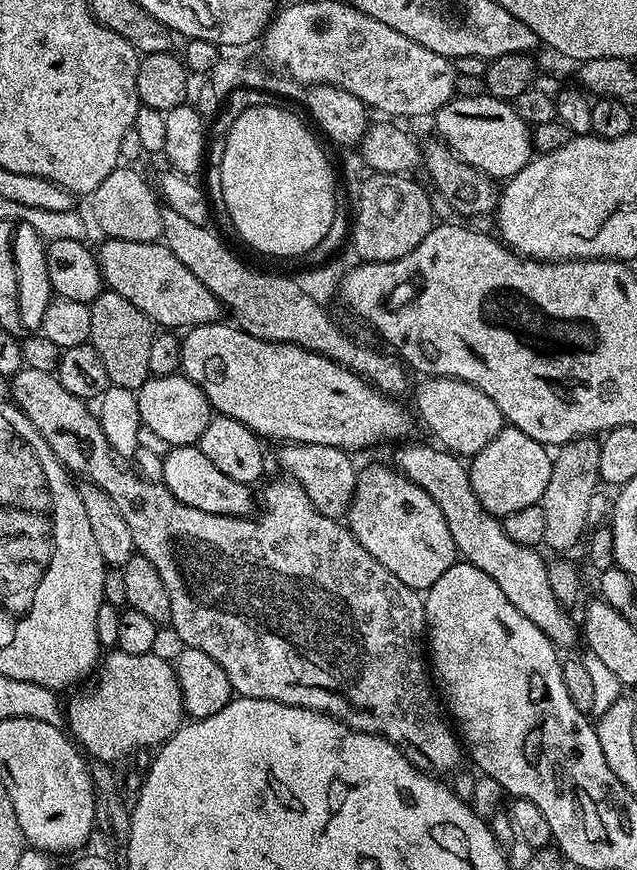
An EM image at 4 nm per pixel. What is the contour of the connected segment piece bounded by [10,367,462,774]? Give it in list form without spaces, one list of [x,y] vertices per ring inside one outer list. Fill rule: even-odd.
[[[21,368],[19,374],[11,377],[10,400],[19,408],[22,415],[31,422],[34,430],[50,446],[50,450],[60,459],[60,463],[68,469],[69,473],[83,478],[87,483],[98,486],[110,496],[114,506],[122,518],[126,518],[126,526],[130,526],[130,538],[134,538],[134,546],[139,555],[150,558],[154,562],[154,570],[162,577],[166,586],[166,594],[170,594],[170,614],[172,619],[170,627],[176,631],[178,638],[186,648],[202,650],[202,654],[210,654],[222,670],[226,670],[226,678],[230,678],[230,686],[236,696],[246,698],[262,698],[289,704],[294,708],[309,708],[315,712],[323,712],[325,716],[339,720],[341,724],[352,728],[356,732],[369,732],[375,736],[386,738],[400,750],[400,753],[421,772],[429,774],[444,774],[452,772],[462,760],[462,744],[454,731],[453,725],[446,719],[442,711],[441,701],[430,683],[429,673],[426,671],[426,625],[424,623],[424,596],[419,591],[394,578],[378,558],[374,558],[357,542],[347,523],[334,517],[326,517],[314,508],[314,504],[302,485],[291,478],[272,480],[264,488],[264,512],[257,511],[252,516],[223,516],[222,514],[206,514],[202,510],[194,510],[194,506],[186,506],[170,494],[170,490],[163,482],[156,484],[152,480],[143,480],[136,472],[123,472],[119,468],[118,457],[112,453],[110,442],[106,442],[106,434],[102,432],[99,415],[92,412],[85,401],[78,399],[57,378],[55,372],[46,370],[30,370]]]

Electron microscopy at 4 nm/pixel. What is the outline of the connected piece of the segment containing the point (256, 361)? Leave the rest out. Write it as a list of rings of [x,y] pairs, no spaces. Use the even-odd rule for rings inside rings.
[[[217,322],[215,324],[197,324],[195,328],[187,329],[183,333],[180,341],[180,349],[182,350],[182,358],[180,359],[180,372],[190,378],[190,382],[194,382],[206,394],[209,404],[221,416],[229,416],[235,420],[242,421],[251,432],[257,436],[268,440],[280,440],[279,442],[287,442],[291,444],[317,444],[318,446],[332,446],[343,448],[345,450],[353,450],[352,448],[372,448],[375,444],[388,444],[391,440],[396,440],[399,436],[408,436],[412,432],[412,420],[414,416],[411,411],[408,412],[400,405],[399,399],[393,398],[387,392],[381,392],[380,389],[368,383],[367,380],[361,378],[358,374],[354,374],[349,368],[343,368],[338,362],[334,362],[330,358],[326,358],[317,352],[306,350],[297,344],[275,344],[269,340],[262,338],[254,338],[250,334],[246,334],[241,328],[233,326],[231,323]]]

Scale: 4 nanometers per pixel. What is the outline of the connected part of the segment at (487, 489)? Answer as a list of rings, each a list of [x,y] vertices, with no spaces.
[[[505,426],[494,442],[486,442],[480,453],[471,457],[467,465],[470,486],[478,502],[491,516],[509,516],[514,514],[514,510],[540,503],[546,482],[550,482],[552,458],[553,453],[545,445],[534,442],[530,434],[522,434],[522,430]]]

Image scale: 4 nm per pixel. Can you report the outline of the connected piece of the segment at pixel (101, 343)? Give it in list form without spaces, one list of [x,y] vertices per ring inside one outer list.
[[[105,290],[90,305],[90,343],[106,366],[109,384],[139,390],[150,375],[150,342],[154,325],[147,314],[138,310],[122,294]]]

